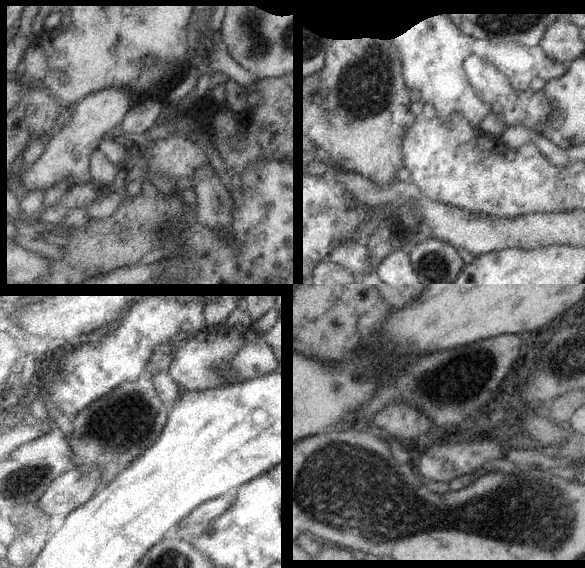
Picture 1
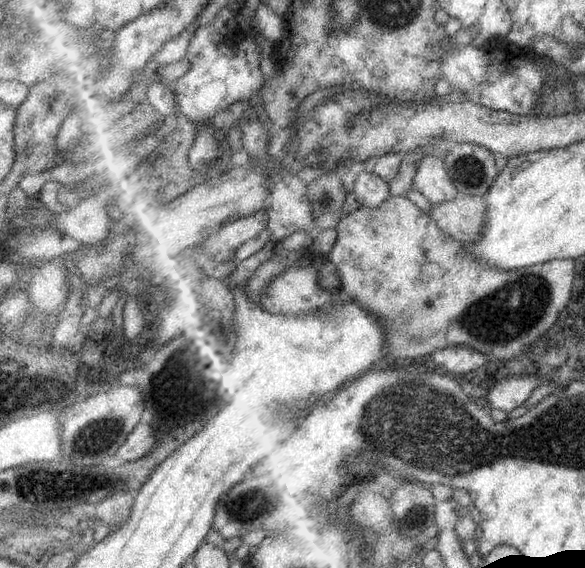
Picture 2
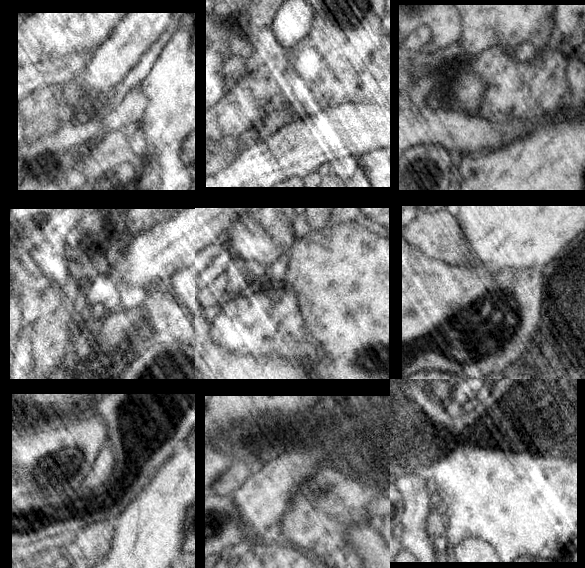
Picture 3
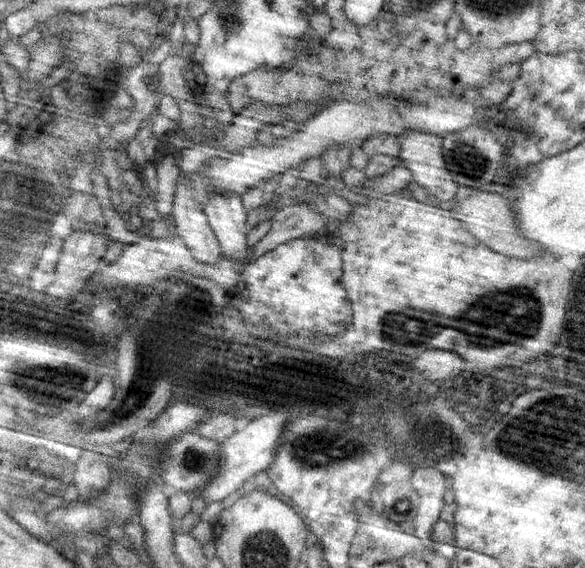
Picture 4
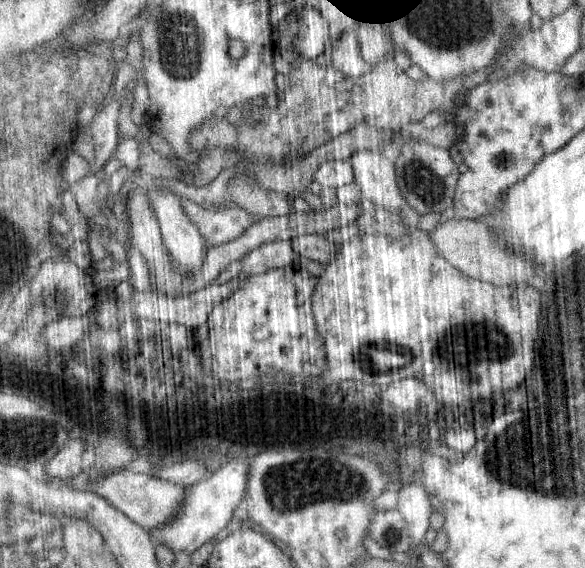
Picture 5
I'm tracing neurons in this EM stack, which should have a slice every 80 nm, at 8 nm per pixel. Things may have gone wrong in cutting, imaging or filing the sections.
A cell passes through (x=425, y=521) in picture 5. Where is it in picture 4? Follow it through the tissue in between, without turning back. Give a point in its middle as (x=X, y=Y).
(x=429, y=483)

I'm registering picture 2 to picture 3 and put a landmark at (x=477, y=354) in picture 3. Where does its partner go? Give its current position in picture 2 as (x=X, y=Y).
(x=506, y=339)

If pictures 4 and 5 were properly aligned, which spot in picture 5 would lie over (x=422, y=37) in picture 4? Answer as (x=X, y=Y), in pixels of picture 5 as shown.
(x=372, y=66)

